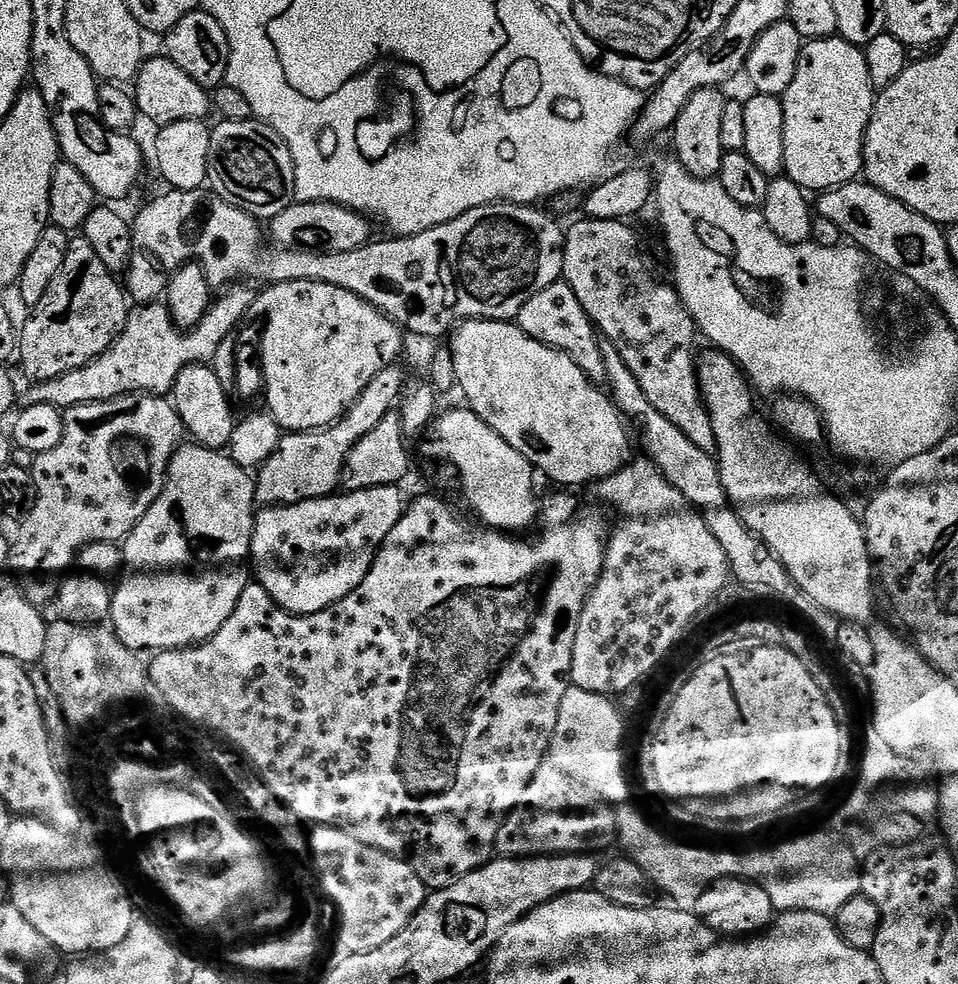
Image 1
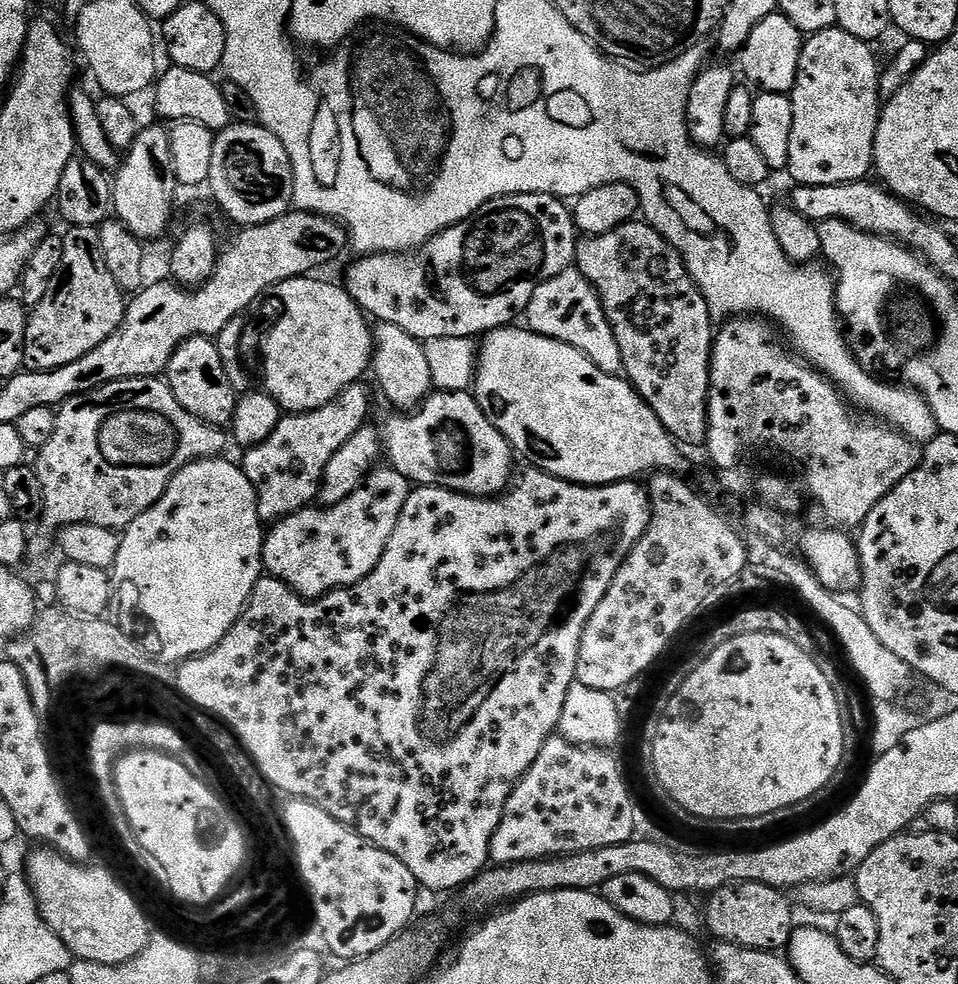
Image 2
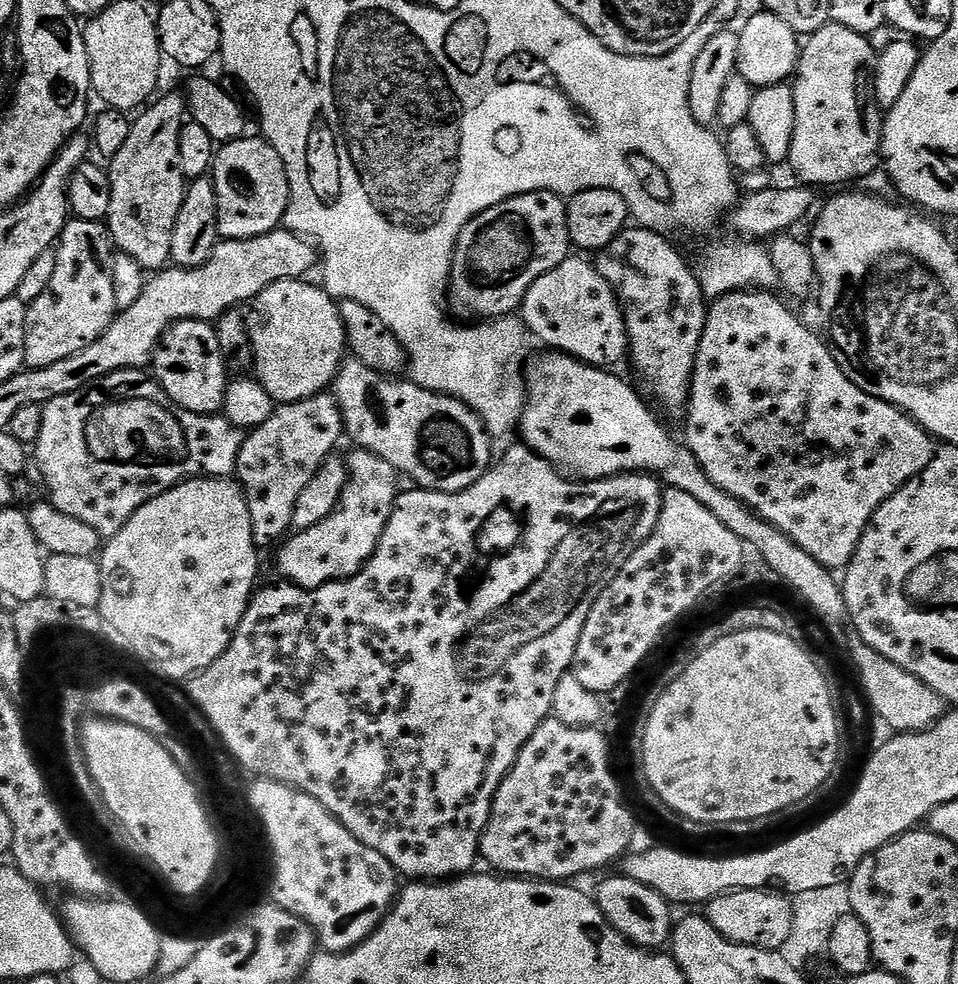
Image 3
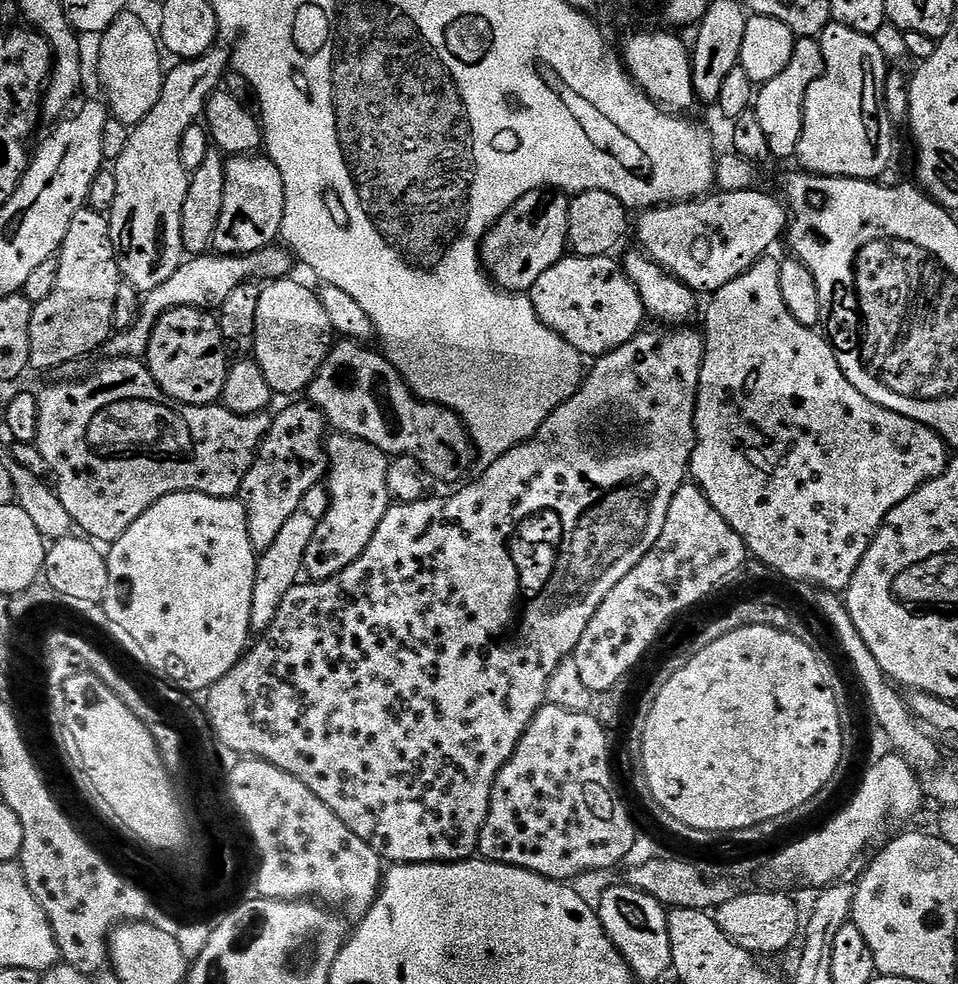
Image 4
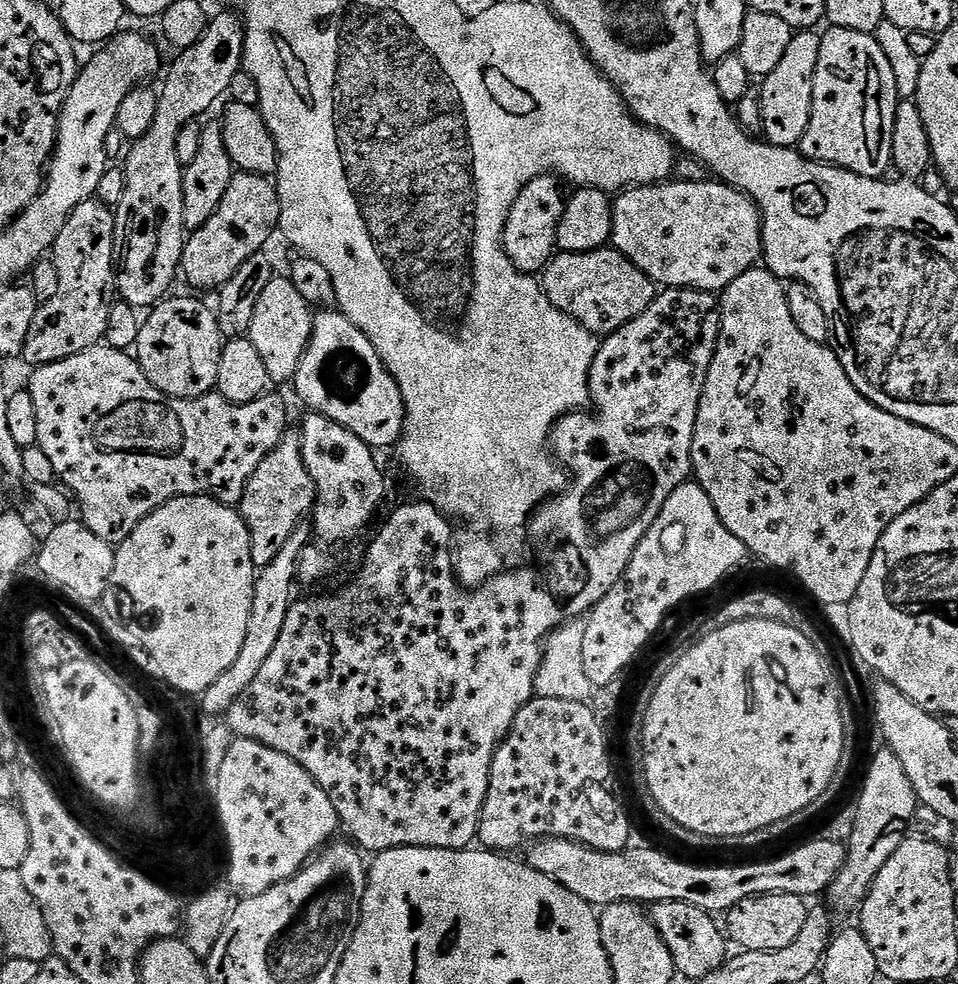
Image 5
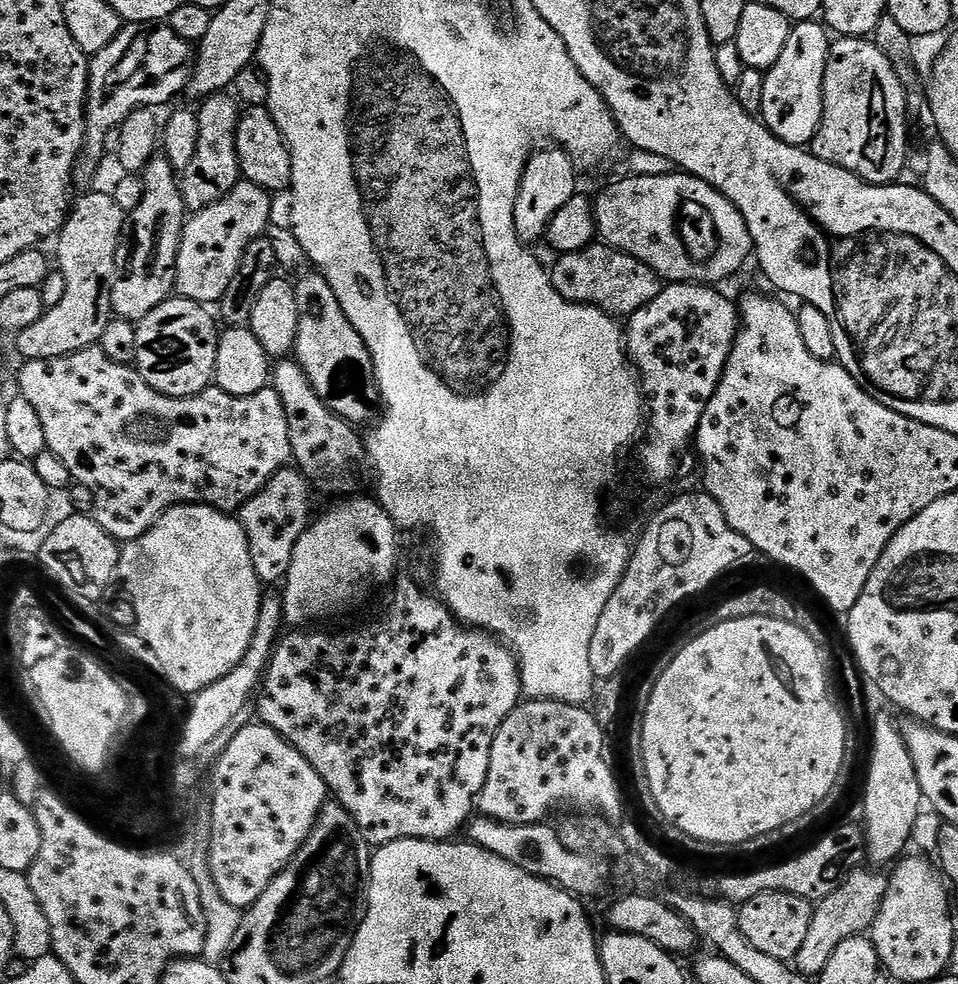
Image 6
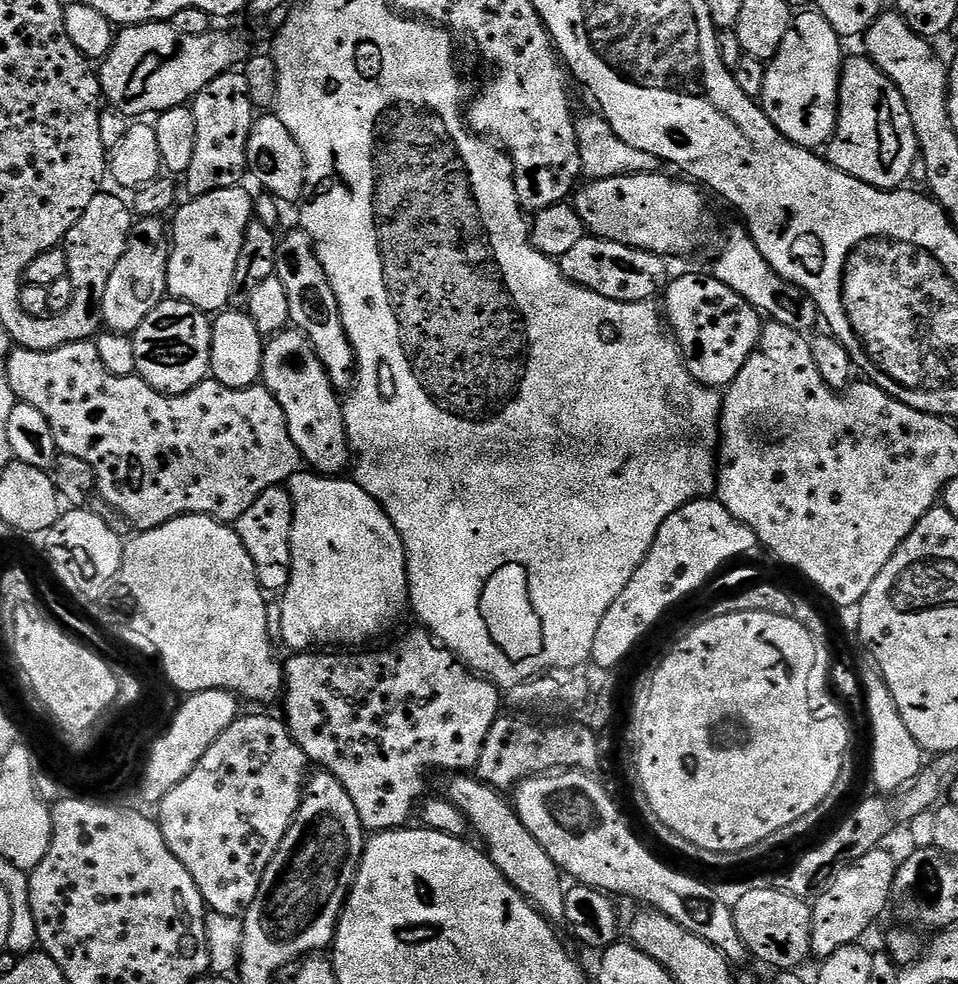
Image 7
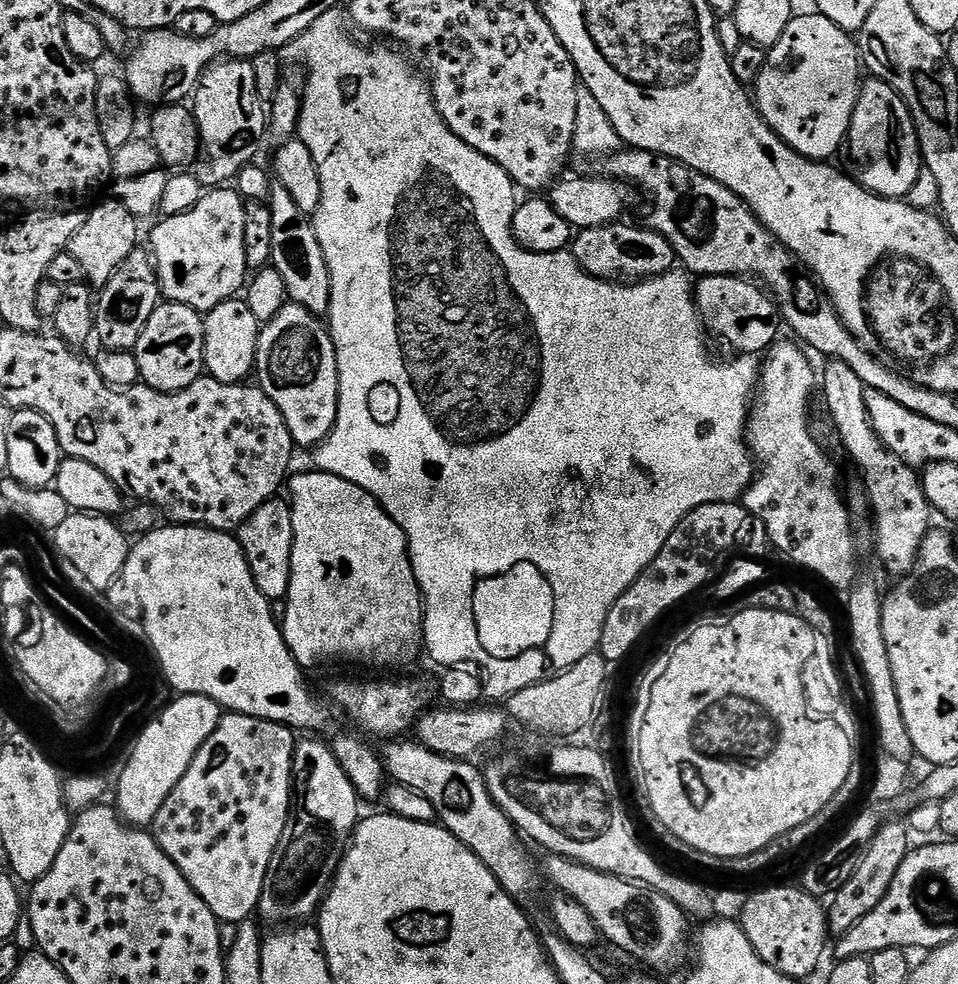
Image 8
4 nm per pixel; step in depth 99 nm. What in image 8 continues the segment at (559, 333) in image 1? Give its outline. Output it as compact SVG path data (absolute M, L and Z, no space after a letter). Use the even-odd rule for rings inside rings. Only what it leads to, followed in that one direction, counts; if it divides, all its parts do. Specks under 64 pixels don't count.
M613 222L605 224L602 228L581 228L575 233L570 245L570 254L578 262L582 270L586 270L594 278L599 280L610 280L614 284L639 284L642 280L652 280L655 276L664 276L673 271L677 263L676 252L662 238L662 234L652 231L651 227L635 228L632 224L625 222Z

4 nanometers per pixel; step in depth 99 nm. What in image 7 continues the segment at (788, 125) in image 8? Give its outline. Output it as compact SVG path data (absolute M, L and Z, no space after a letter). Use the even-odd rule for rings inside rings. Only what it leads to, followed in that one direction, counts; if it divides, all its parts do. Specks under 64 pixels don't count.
M809 10L795 17L786 34L782 38L782 46L775 58L767 61L766 86L762 90L759 103L764 113L770 118L770 122L792 144L800 148L813 150L827 145L832 139L832 131L836 128L836 111L840 105L840 70L844 67L846 53L840 49L842 37L826 22L821 12Z

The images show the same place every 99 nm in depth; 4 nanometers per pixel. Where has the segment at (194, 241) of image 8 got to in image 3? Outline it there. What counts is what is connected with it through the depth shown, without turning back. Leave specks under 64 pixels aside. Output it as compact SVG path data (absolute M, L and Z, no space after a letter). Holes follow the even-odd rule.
M245 134L238 140L229 140L221 143L216 149L215 156L212 157L210 175L212 185L218 198L218 226L221 237L225 240L245 240L246 238L258 238L267 232L281 227L284 215L288 209L288 199L290 198L290 186L288 185L288 175L286 166L274 150L274 146L259 135L251 136Z

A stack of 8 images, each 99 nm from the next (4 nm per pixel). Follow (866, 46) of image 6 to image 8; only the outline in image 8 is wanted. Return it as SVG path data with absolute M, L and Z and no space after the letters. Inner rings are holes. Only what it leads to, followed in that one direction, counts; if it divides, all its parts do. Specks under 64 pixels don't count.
M868 78L861 83L848 127L847 152L852 163L850 172L856 183L875 196L899 200L921 183L922 161L916 127L906 102L902 102L902 98L893 88L886 86L886 82Z

